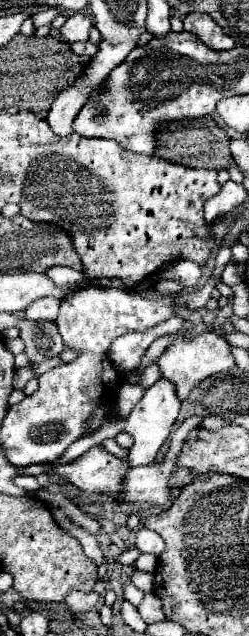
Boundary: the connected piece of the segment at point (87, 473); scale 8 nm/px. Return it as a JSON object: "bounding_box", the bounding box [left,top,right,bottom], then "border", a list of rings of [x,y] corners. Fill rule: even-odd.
{"bounding_box":[52,445,126,495],"border":[[[94,445],[72,463],[52,469],[52,475],[66,477],[82,491],[112,495],[116,493],[116,485],[120,485],[126,467],[124,459],[110,455],[102,445]]]}

